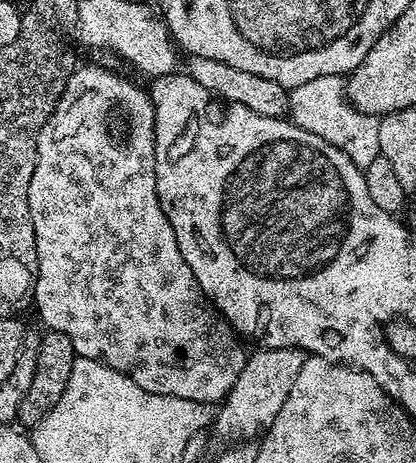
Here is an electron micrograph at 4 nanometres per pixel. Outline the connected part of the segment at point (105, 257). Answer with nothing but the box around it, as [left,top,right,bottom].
[29,65,247,404]

